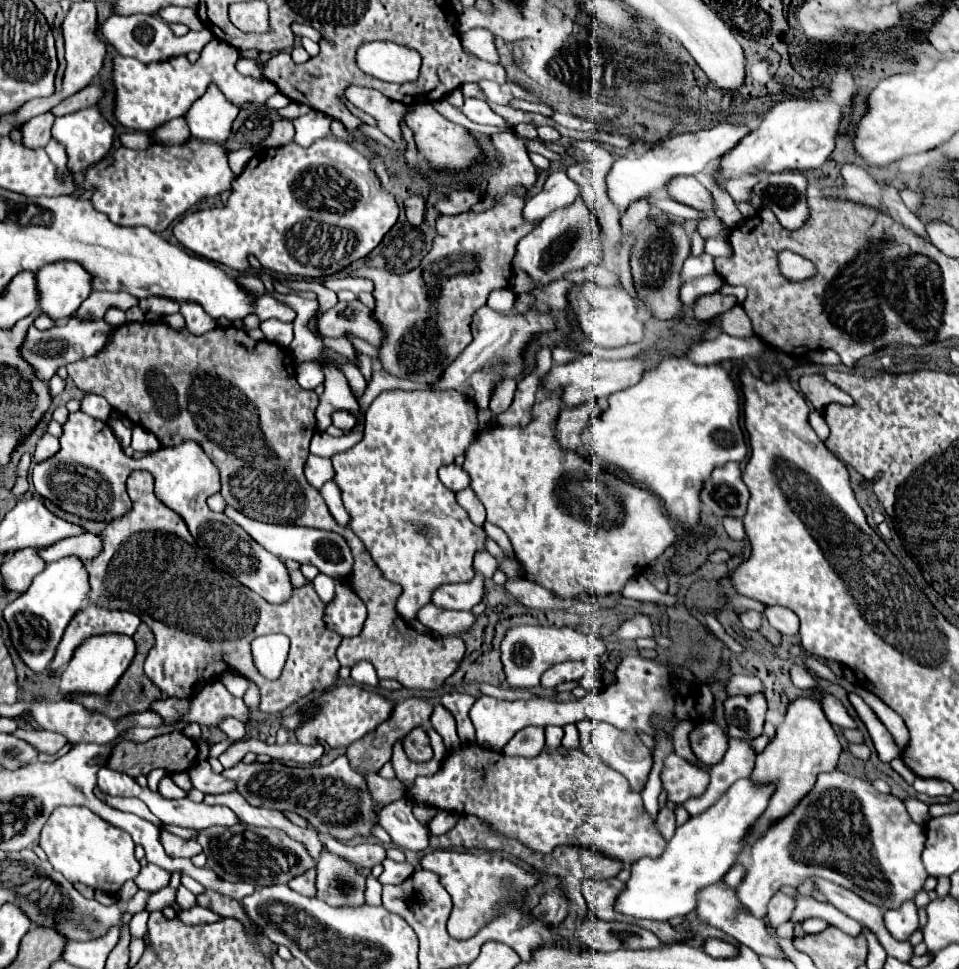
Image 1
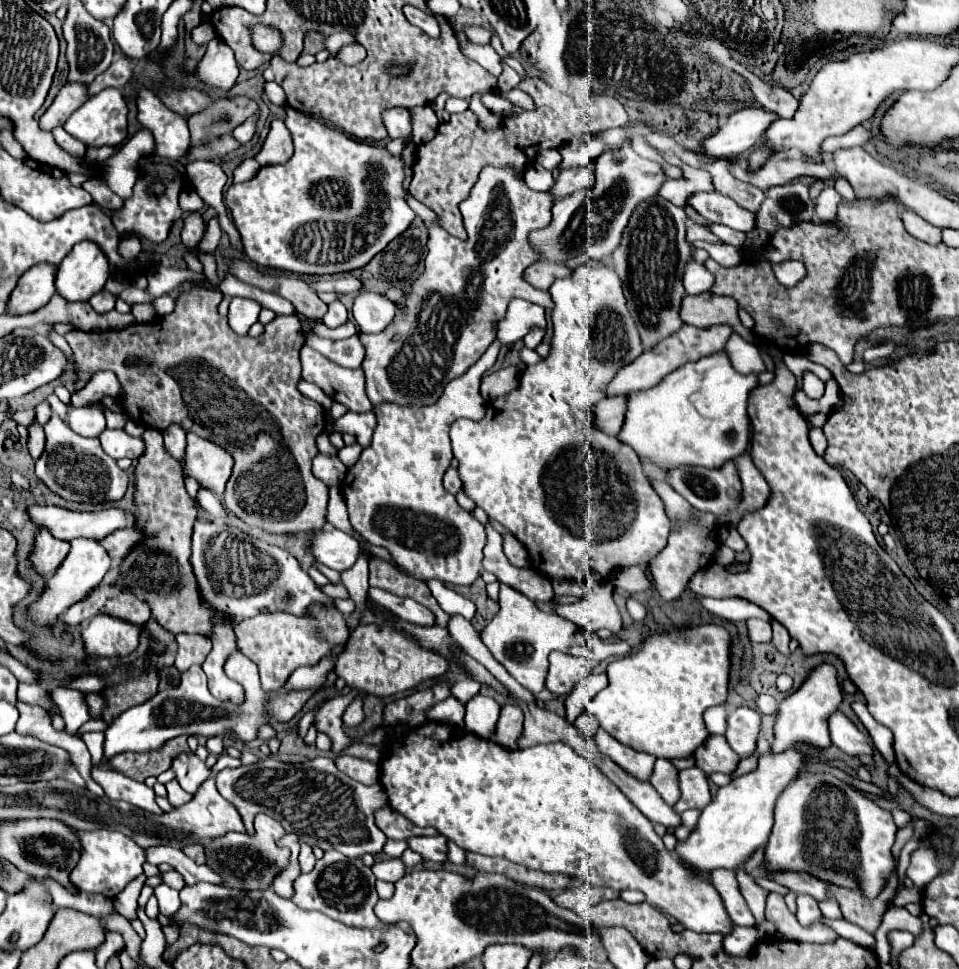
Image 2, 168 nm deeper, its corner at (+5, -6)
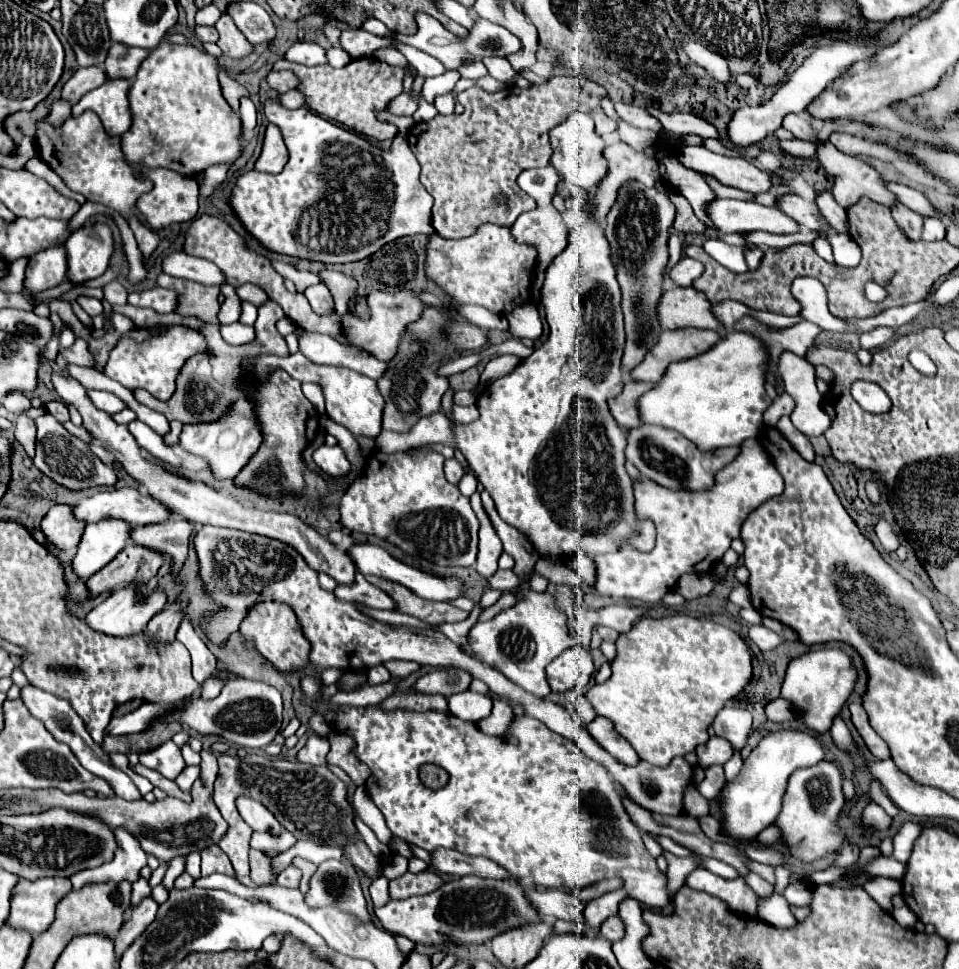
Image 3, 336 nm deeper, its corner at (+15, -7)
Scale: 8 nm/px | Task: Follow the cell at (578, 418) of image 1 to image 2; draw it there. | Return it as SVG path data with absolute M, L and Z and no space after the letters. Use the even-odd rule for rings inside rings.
M613 396L613 398L603 398L597 402L593 410L595 426L603 430L603 434L617 434L623 424L623 414L625 414L625 396Z

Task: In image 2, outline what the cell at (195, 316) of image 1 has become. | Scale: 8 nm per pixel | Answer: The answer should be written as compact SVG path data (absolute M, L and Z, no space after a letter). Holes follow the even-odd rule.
M161 296L153 302L153 306L159 316L167 316L167 314L171 314L171 310L175 310L175 300L171 296Z

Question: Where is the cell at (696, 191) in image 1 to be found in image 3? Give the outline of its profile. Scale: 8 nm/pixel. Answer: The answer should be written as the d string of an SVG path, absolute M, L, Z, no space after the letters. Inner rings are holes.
M715 199L707 207L711 221L721 233L751 233L751 231L769 231L769 233L795 233L799 223L787 217L777 207L765 207L759 203L735 201L735 199Z

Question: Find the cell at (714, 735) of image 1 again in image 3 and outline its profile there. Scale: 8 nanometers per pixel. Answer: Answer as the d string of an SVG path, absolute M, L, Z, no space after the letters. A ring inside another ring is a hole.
M711 737L707 743L697 747L697 755L701 761L701 767L711 765L725 765L733 757L733 745L721 737Z

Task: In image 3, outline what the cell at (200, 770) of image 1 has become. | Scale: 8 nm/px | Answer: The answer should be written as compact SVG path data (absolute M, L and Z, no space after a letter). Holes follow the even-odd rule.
M165 741L161 743L161 747L155 747L153 751L139 753L139 761L149 769L159 771L167 779L175 779L185 767L181 751L173 741Z

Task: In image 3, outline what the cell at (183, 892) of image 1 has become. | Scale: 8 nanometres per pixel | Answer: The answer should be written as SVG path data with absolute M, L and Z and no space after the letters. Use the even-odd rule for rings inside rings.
M178 856L169 862L169 867L163 878L163 885L173 889L176 878L185 871L185 856Z

